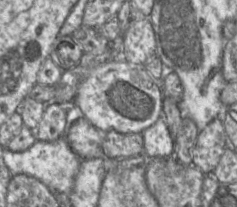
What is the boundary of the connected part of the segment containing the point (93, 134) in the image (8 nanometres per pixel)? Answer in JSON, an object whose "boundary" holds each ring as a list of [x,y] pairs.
{"boundary":[[[84,117],[74,122],[65,132],[70,148],[80,159],[103,157],[102,135]]]}

